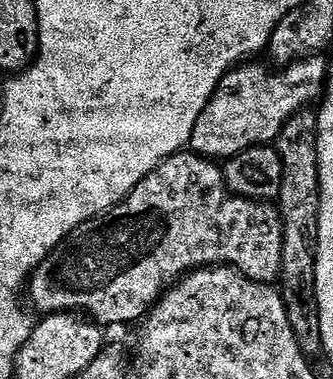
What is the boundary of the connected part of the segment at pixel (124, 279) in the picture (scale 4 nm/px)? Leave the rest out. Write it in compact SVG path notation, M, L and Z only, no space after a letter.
M179 152L170 158L165 158L151 174L144 176L136 188L126 197L119 206L113 206L105 214L88 220L83 226L78 226L69 236L56 247L44 261L34 269L34 273L28 279L28 294L30 290L30 302L39 310L39 315L47 314L72 314L81 312L85 317L95 321L103 328L109 326L126 326L129 322L141 323L150 313L154 303L166 293L170 287L177 284L181 278L191 274L194 270L204 270L212 266L233 266L244 276L248 276L257 282L274 284L282 276L282 253L284 252L284 228L282 227L282 211L277 205L269 202L254 202L250 198L239 198L226 189L226 175L223 167L217 161L201 158L193 152Z

